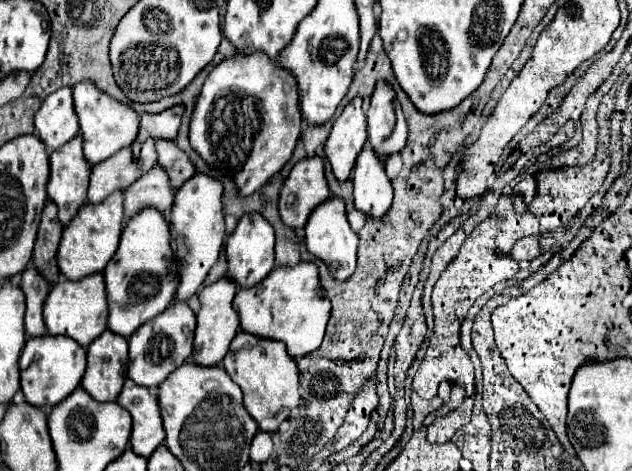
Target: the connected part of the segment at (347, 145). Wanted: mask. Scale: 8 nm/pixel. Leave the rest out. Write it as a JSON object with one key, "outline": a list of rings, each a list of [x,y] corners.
{"outline":[[[355,98],[335,120],[333,130],[325,142],[325,156],[331,162],[333,174],[339,182],[349,178],[351,168],[355,166],[355,160],[365,146],[365,140],[365,114],[361,110],[361,98]]]}

